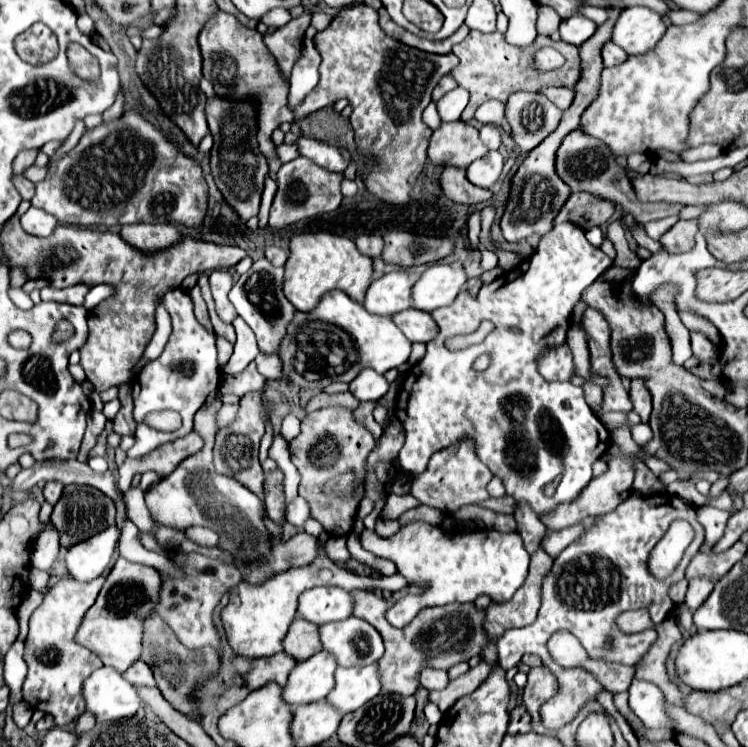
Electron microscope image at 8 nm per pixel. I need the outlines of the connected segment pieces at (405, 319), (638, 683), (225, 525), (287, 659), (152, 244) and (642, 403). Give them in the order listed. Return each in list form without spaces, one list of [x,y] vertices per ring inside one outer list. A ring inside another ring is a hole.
[[[408,308],[392,316],[392,320],[396,322],[396,326],[400,326],[410,342],[430,342],[436,336],[436,322],[428,312]]]
[[[634,678],[628,688],[628,706],[646,728],[670,728],[670,718],[664,712],[662,692],[656,684]]]
[[[220,392],[210,394],[204,406],[194,416],[194,432],[202,434],[204,446],[184,462],[166,478],[158,482],[150,492],[146,492],[148,510],[152,510],[152,518],[164,526],[176,526],[184,530],[188,526],[204,526],[220,534],[220,542],[216,548],[232,554],[232,558],[252,562],[254,558],[264,558],[268,550],[272,550],[272,538],[264,526],[264,508],[262,500],[244,488],[240,482],[228,476],[220,476],[212,464],[212,444],[216,434],[216,414],[220,410]]]
[[[284,652],[268,658],[254,658],[250,662],[250,670],[244,678],[244,684],[250,690],[256,690],[268,682],[278,682],[280,686],[284,686],[288,680],[288,672],[294,666],[296,666],[296,660]]]
[[[126,224],[118,232],[124,242],[128,240],[130,246],[136,250],[166,250],[182,242],[182,234],[172,224]]]
[[[632,380],[630,382],[630,394],[632,394],[632,406],[640,414],[642,422],[648,422],[650,410],[652,410],[652,398],[648,394],[648,388],[644,386],[642,380]]]

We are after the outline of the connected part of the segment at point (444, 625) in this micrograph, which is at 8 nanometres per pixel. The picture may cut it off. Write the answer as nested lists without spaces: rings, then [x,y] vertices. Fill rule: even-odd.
[[[354,590],[352,596],[356,598],[354,616],[370,622],[382,636],[386,652],[378,662],[382,690],[400,696],[412,696],[418,688],[418,676],[424,668],[442,668],[448,670],[458,662],[468,662],[472,656],[480,656],[482,648],[488,642],[488,636],[482,628],[484,624],[484,610],[476,610],[474,604],[446,604],[440,608],[424,608],[420,614],[406,626],[394,628],[386,620],[386,610],[400,598],[398,594],[392,600],[384,600],[370,590]]]

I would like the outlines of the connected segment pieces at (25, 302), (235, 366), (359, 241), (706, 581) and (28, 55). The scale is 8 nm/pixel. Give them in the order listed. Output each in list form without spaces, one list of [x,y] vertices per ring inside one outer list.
[[[10,288],[8,292],[11,300],[16,306],[23,310],[29,310],[34,307],[34,303],[22,288]]]
[[[240,316],[232,322],[232,326],[236,330],[236,344],[234,344],[234,354],[230,356],[228,364],[224,366],[226,374],[242,372],[260,352],[256,346],[256,336],[252,334],[252,328]]]
[[[378,232],[374,234],[361,234],[359,235],[354,242],[356,242],[356,248],[370,256],[370,258],[376,258],[382,254],[382,248],[384,248],[384,242],[382,242],[382,234]]]
[[[692,578],[688,580],[688,592],[686,592],[686,604],[690,608],[690,612],[694,612],[696,608],[700,608],[704,604],[704,600],[710,596],[712,588],[714,588],[714,580],[712,578]]]
[[[36,22],[14,40],[14,48],[28,64],[46,64],[56,58],[56,36],[48,26]]]

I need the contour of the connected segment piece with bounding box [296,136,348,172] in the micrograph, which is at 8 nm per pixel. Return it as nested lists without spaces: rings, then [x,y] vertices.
[[[300,136],[296,140],[296,148],[298,148],[300,156],[304,156],[304,158],[308,158],[308,160],[316,162],[318,166],[324,166],[332,172],[344,172],[348,166],[348,162],[342,158],[342,154],[336,146],[328,146],[324,142]]]

